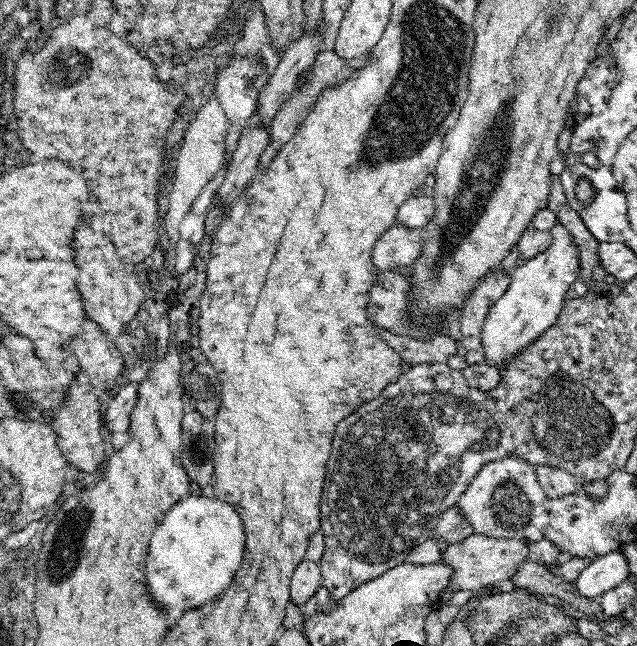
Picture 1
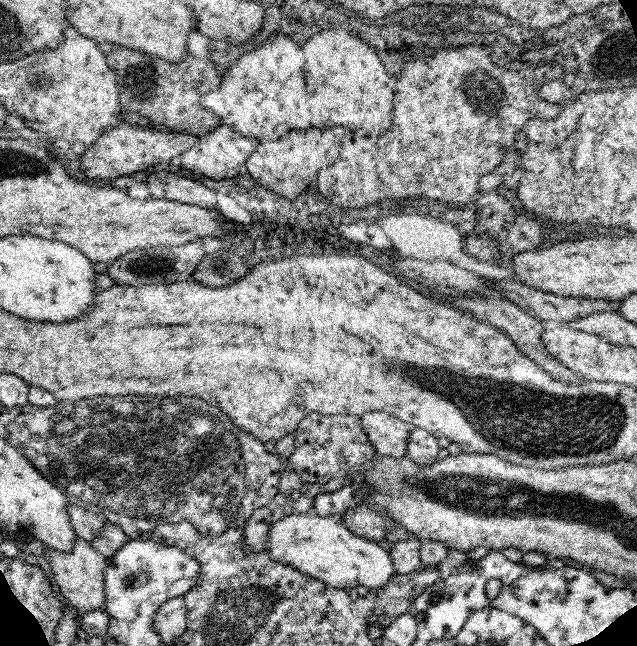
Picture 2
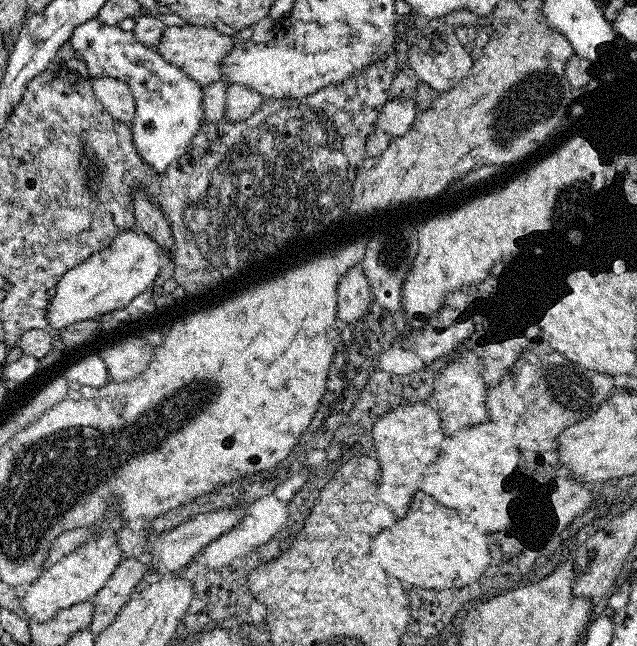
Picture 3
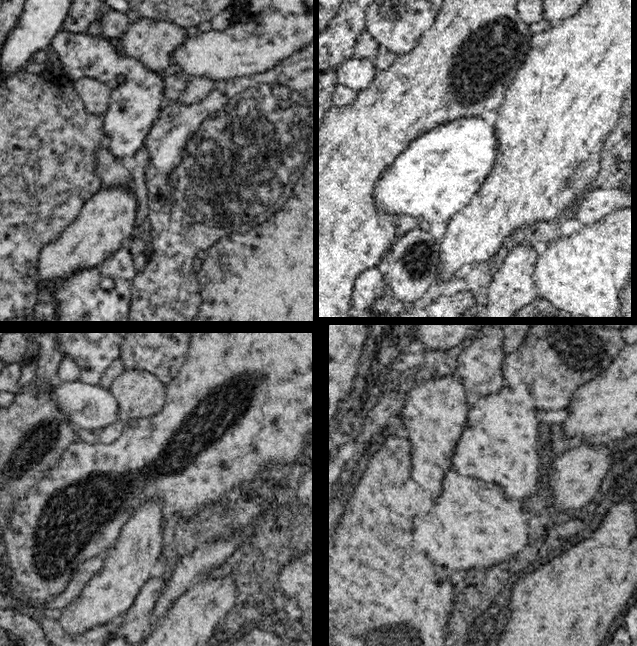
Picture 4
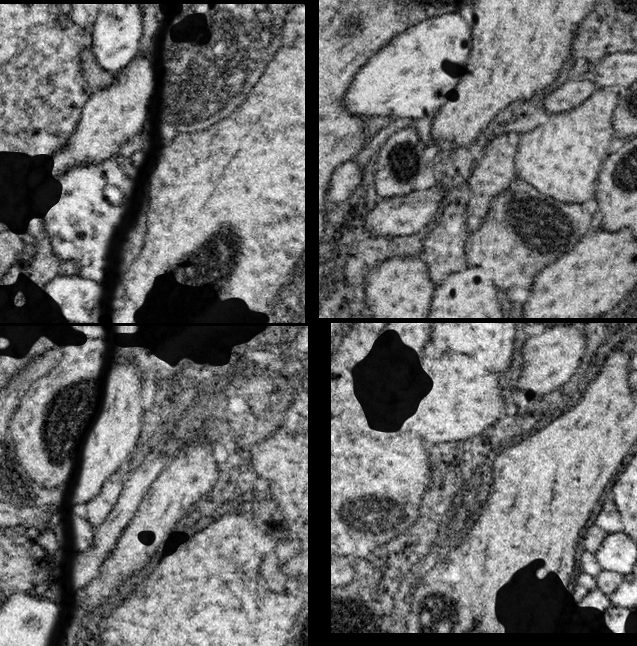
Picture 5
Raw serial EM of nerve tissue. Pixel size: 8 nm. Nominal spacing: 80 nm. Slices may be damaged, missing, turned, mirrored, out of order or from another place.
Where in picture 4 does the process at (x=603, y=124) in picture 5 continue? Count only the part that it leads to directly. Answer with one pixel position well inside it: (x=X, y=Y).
(x=583, y=274)

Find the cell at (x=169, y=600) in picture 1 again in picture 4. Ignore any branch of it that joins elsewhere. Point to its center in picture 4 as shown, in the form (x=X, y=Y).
(x=436, y=175)

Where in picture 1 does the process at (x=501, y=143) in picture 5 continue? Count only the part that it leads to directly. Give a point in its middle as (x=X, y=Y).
(x=77, y=424)

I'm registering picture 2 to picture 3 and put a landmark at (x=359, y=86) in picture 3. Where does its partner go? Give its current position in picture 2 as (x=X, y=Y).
(x=11, y=441)

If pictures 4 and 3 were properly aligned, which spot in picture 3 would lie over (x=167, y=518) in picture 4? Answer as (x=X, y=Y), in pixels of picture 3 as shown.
(x=138, y=498)

